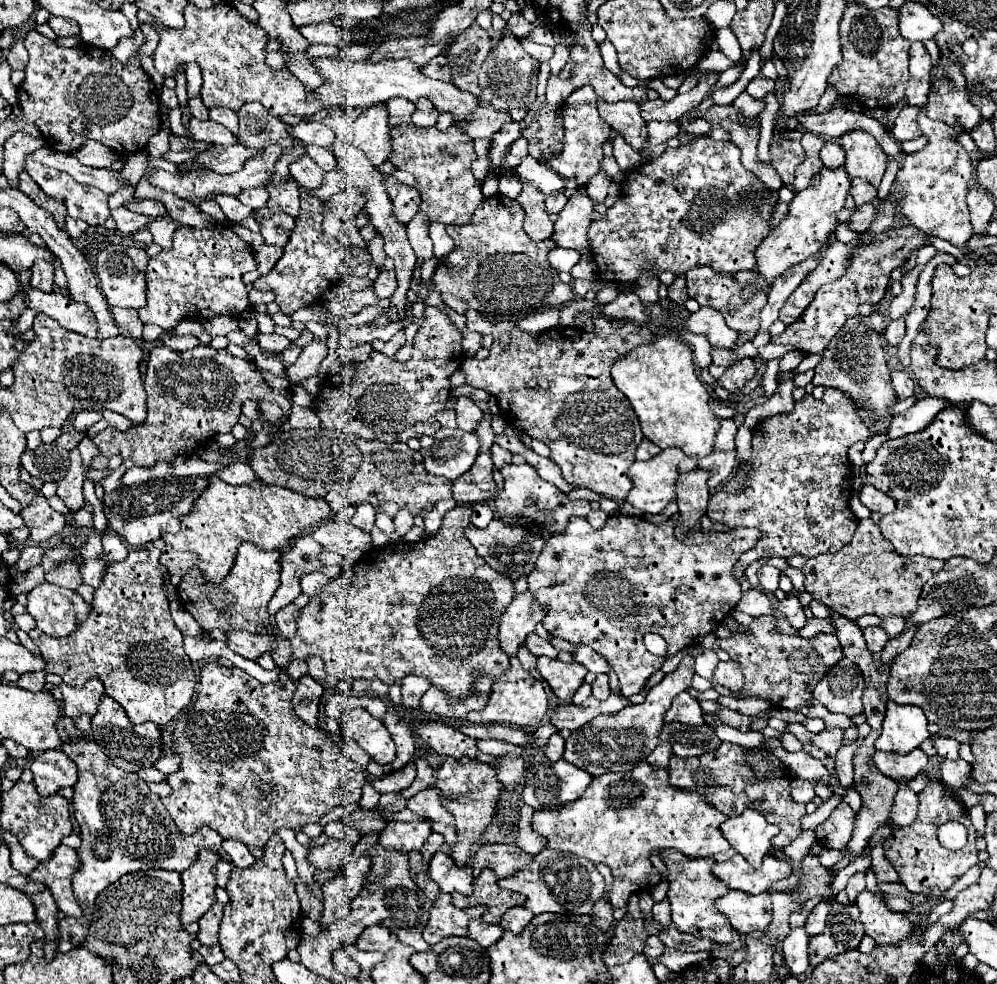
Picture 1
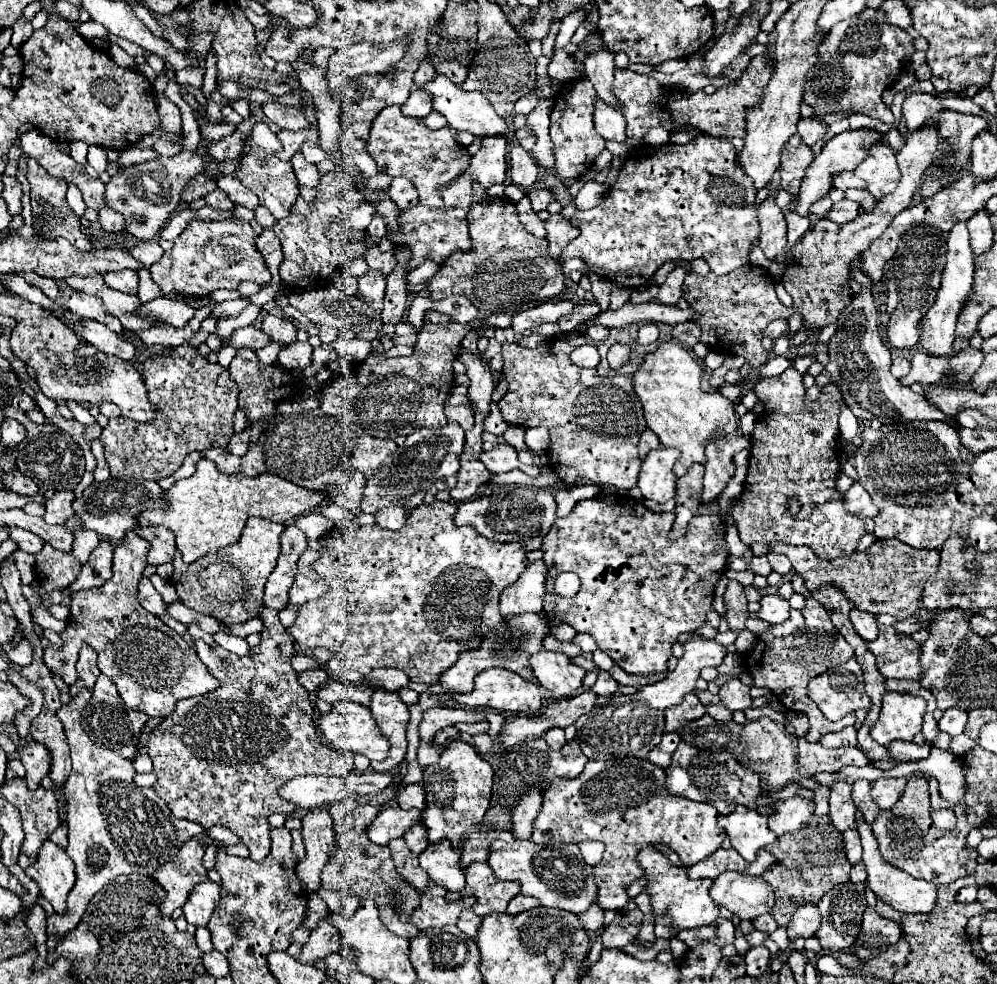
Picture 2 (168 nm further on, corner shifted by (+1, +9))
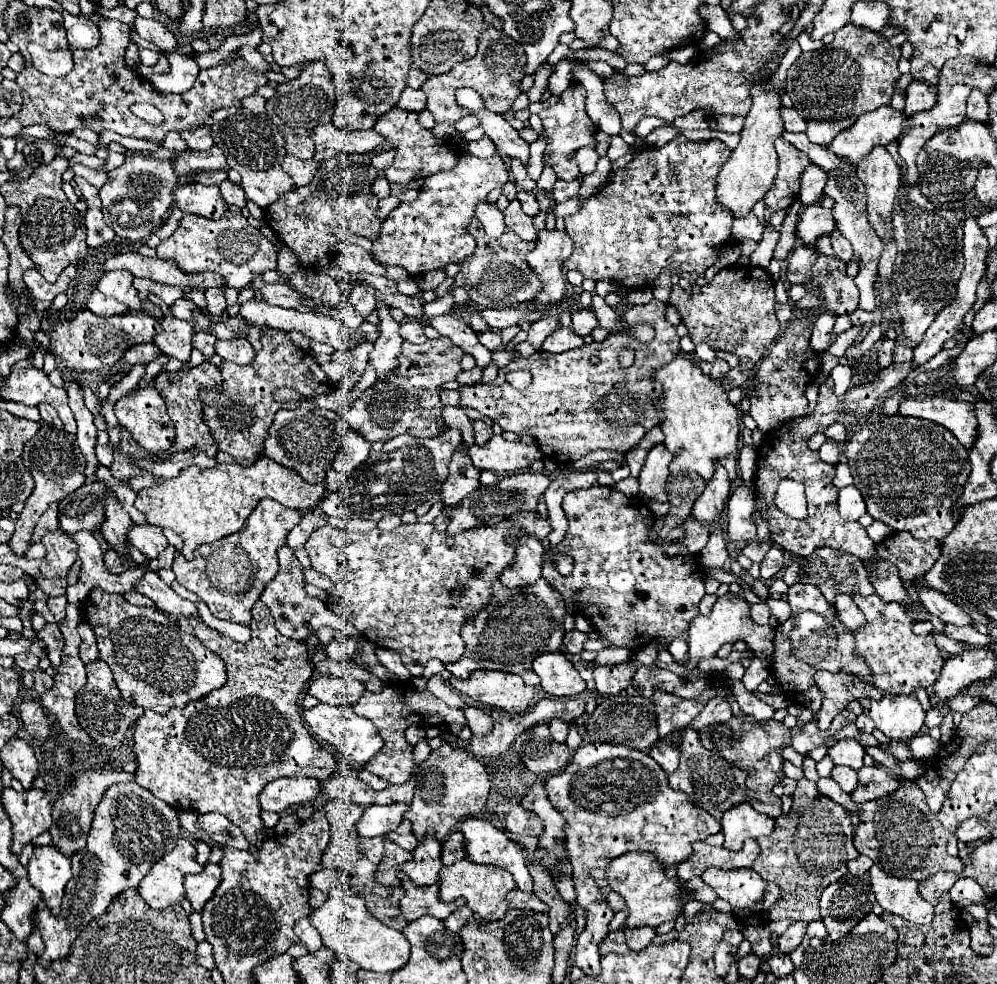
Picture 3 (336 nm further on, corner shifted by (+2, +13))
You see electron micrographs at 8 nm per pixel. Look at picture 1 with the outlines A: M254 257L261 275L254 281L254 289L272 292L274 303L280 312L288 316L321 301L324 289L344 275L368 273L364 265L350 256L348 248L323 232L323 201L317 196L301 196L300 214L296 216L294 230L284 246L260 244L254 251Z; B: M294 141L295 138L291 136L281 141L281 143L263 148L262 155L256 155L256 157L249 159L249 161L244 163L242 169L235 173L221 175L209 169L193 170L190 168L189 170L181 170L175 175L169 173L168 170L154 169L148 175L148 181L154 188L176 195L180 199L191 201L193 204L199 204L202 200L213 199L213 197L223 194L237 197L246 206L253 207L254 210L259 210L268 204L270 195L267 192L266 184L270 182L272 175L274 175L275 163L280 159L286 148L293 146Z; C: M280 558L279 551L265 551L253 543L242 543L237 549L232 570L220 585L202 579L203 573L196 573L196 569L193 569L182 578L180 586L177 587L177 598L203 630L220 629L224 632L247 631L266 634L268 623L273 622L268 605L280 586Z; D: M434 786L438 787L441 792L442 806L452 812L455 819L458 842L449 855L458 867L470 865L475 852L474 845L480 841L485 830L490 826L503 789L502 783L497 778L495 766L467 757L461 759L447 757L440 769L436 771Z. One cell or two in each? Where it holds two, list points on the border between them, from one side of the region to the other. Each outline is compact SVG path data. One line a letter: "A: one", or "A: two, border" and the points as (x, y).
A: two, border (283, 246), (281, 256), (267, 272), (261, 275)
B: two, border (265, 184), (245, 189), (237, 197)
C: one
D: one

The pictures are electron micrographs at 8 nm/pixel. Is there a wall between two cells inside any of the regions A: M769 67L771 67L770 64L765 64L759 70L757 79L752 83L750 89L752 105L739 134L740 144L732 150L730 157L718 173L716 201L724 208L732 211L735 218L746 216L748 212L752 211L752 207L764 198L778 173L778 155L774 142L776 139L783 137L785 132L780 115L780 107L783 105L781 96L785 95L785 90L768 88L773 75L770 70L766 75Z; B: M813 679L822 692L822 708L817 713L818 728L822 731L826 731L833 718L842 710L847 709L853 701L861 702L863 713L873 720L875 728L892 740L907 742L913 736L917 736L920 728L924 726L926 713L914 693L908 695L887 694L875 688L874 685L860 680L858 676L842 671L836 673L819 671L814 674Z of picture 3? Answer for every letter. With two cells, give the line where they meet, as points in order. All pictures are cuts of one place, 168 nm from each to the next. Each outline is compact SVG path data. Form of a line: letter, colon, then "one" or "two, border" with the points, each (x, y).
A: one
B: two, border (885, 693), (877, 700), (868, 697), (861, 697), (858, 700)

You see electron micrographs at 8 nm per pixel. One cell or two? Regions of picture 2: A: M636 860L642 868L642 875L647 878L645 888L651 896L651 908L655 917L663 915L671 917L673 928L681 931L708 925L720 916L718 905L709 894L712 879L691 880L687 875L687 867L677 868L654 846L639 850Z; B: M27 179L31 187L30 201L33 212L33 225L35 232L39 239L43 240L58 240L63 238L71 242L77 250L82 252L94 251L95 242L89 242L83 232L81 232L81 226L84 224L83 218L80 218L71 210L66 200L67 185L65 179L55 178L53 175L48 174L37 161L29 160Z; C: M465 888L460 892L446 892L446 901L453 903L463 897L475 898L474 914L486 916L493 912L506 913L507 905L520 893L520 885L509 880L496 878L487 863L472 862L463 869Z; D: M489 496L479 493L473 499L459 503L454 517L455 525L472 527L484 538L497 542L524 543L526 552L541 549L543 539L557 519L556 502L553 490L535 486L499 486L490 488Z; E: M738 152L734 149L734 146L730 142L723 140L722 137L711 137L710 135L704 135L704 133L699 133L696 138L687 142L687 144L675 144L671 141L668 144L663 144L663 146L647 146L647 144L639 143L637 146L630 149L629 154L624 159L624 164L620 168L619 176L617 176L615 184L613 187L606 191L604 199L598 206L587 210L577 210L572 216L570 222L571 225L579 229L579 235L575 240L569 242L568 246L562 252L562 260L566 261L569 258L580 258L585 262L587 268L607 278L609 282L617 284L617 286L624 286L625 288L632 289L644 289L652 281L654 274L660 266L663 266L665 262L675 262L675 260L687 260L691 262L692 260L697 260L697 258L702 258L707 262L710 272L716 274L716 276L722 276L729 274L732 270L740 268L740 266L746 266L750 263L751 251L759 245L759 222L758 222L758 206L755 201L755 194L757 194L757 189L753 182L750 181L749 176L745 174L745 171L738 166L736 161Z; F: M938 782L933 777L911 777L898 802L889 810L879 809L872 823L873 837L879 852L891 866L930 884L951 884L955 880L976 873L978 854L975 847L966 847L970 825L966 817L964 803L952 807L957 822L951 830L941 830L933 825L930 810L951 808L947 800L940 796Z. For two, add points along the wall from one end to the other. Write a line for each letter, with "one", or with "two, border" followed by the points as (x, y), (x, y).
A: one
B: one
C: one
D: one
E: one
F: two, border (928, 778), (928, 804), (930, 809)

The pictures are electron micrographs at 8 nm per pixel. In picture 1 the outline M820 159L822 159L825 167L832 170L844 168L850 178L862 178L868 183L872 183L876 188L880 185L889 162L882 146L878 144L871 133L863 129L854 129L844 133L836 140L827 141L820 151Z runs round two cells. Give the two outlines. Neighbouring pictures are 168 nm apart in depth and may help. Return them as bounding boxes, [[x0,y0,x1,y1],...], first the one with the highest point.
[[835,129,889,188],[820,140,845,169]]

